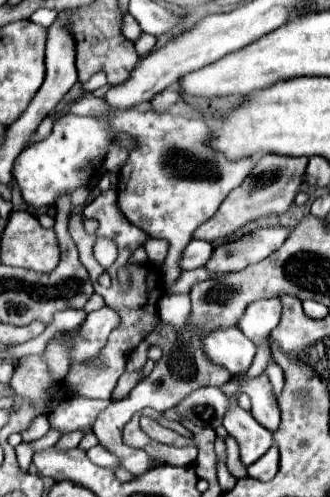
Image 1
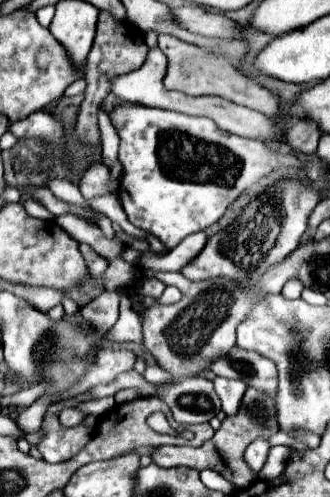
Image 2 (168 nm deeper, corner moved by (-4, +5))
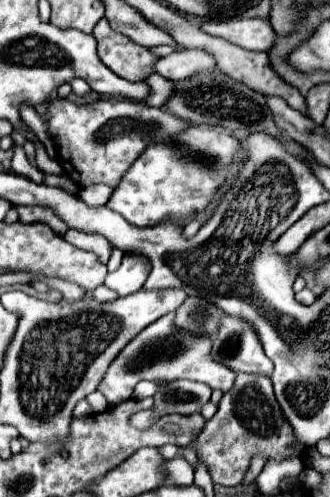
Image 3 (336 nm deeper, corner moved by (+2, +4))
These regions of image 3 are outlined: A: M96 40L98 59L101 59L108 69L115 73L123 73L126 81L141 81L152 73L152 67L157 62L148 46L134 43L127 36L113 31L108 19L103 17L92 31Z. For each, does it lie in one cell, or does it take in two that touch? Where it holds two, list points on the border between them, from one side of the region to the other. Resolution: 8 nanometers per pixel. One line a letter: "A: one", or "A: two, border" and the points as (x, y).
A: one

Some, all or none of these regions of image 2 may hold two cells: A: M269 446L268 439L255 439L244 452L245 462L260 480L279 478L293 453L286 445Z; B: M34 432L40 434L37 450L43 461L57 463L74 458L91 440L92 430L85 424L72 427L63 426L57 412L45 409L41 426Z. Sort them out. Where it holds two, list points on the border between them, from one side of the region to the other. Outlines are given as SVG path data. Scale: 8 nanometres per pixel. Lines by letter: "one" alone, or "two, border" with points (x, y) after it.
A: two, border (270, 448), (262, 467), (258, 471), (258, 475)
B: one

